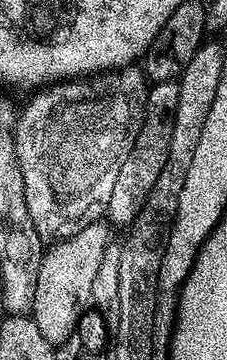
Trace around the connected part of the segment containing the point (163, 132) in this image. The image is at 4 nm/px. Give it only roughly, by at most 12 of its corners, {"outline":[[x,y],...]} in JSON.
{"outline":[[180,88],[148,89],[105,216],[130,227],[165,168]]}

